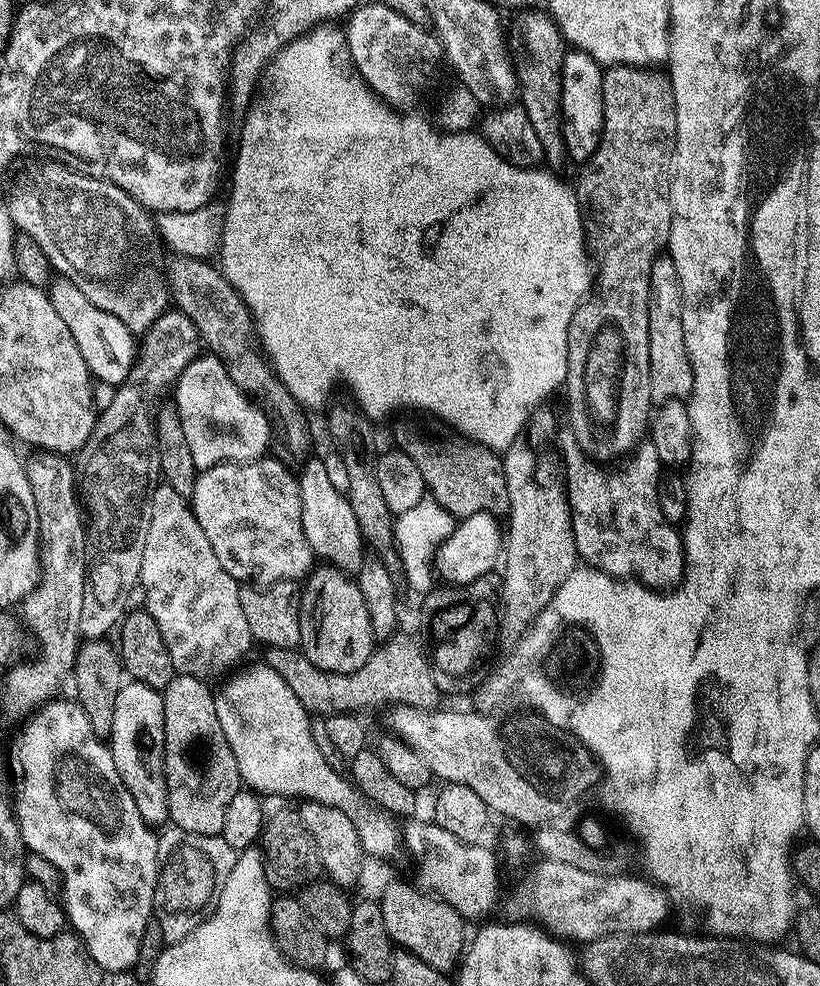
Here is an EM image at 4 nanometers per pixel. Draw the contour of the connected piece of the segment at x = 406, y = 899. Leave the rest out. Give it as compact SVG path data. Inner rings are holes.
M392 880L385 886L384 893L379 893L382 919L386 921L388 936L392 939L393 945L413 952L418 958L422 958L422 962L441 970L448 970L452 963L453 967L461 959L465 951L464 927L466 927L466 921L458 914L458 910L454 910L454 906L450 906L445 900L439 900L436 896L425 894L415 883L412 884L407 884L404 880Z

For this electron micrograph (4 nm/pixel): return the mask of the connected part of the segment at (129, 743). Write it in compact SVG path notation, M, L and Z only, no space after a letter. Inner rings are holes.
M135 682L125 683L114 701L114 726L110 737L110 747L114 766L118 766L118 774L126 790L130 790L130 798L134 798L134 806L138 806L138 814L142 814L142 818L150 826L167 825L169 818L168 791L164 773L164 697L161 689Z

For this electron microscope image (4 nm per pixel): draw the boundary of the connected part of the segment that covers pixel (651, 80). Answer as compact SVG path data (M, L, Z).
M631 64L609 67L605 71L602 82L602 110L604 111L604 125L602 126L602 138L598 142L598 150L588 159L587 164L579 169L580 177L577 178L576 184L574 183L576 201L580 203L580 217L584 219L586 247L594 261L594 296L596 292L596 296L600 300L585 299L570 318L568 379L566 381L568 424L572 427L573 438L576 439L575 447L589 460L595 462L616 460L619 456L624 455L627 457L645 439L646 433L649 431L650 413L654 408L654 405L652 406L654 397L650 386L650 334L648 333L648 299L652 293L650 266L654 266L654 258L661 255L668 247L670 226L672 225L672 170L676 154L676 107L674 106L674 90L667 71L657 70L652 66L633 66Z

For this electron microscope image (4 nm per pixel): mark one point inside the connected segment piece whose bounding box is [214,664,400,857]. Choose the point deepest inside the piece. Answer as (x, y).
(269, 731)

